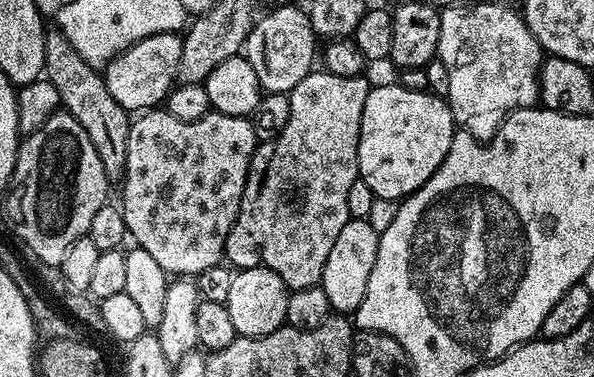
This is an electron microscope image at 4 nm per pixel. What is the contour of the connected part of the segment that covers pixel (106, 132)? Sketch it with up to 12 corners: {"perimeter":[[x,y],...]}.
{"perimeter":[[45,36],[44,77],[83,124],[110,183],[127,164],[130,111],[71,40]]}

